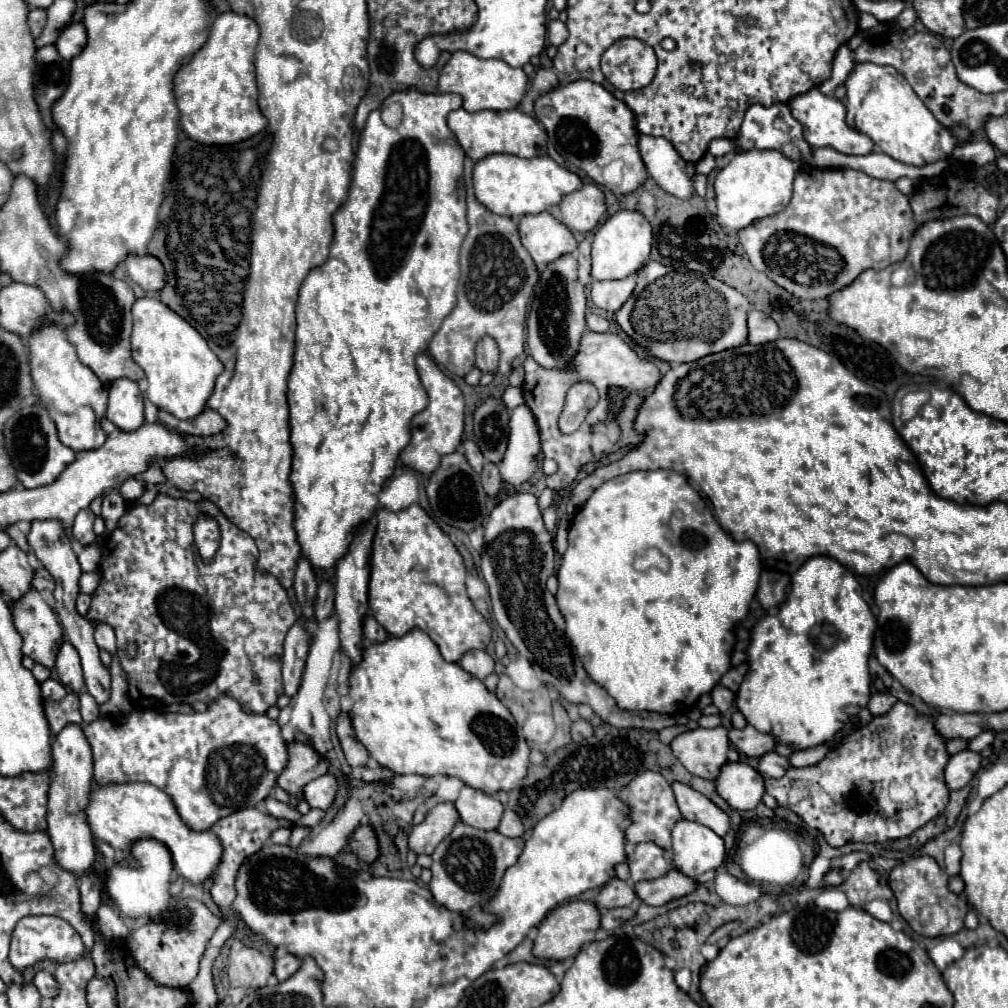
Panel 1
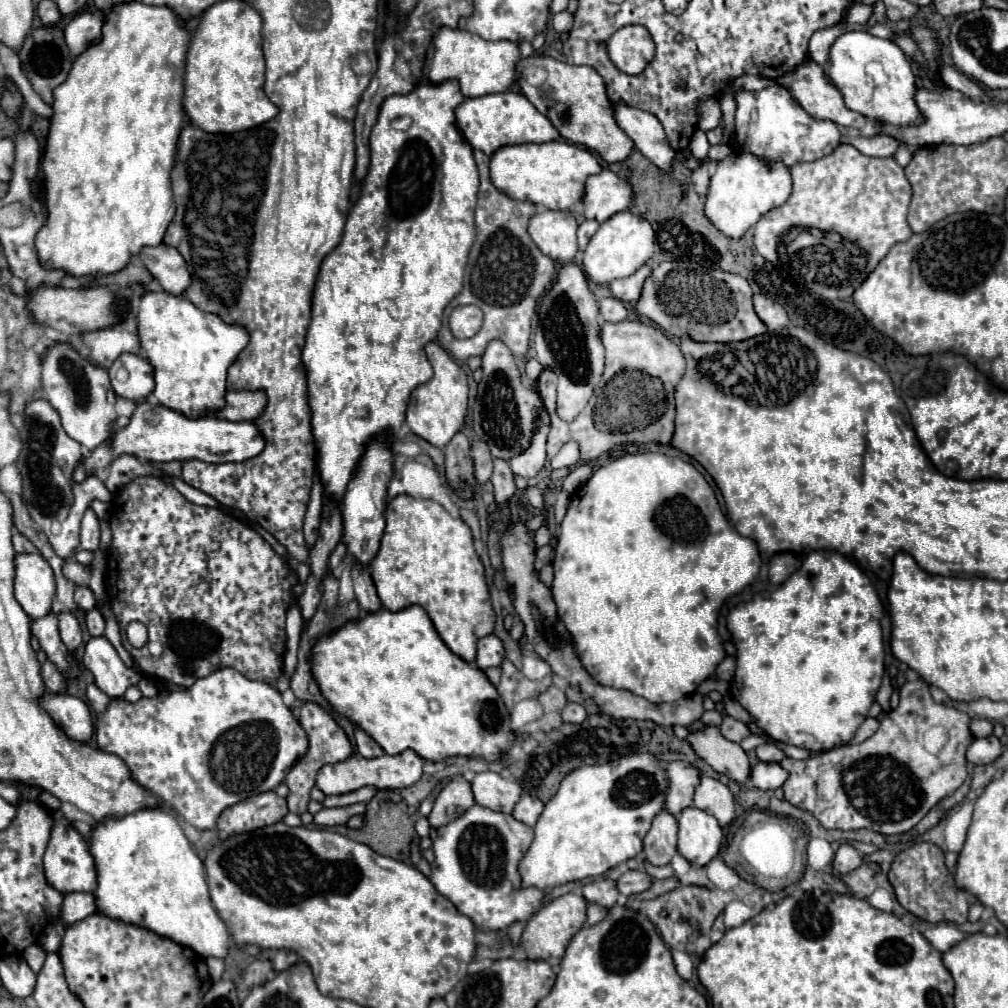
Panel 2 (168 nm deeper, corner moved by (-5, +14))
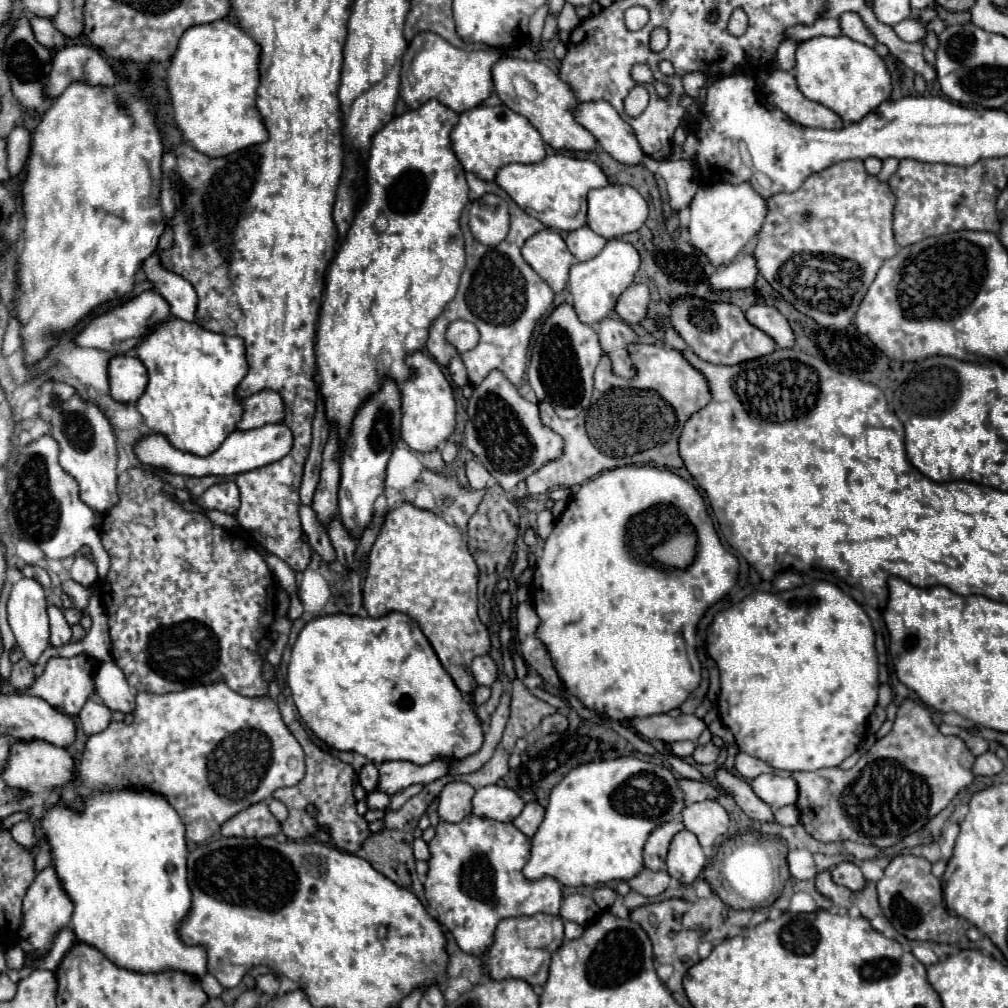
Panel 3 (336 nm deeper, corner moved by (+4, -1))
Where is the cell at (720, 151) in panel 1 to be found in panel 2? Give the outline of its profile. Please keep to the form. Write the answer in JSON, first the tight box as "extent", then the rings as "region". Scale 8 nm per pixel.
{"extent":[696,97,722,131],"region":[[[716,97],[700,99],[696,105],[696,115],[698,115],[698,123],[696,123],[698,129],[702,129],[702,131],[714,129],[722,119],[722,111],[720,111]]]}

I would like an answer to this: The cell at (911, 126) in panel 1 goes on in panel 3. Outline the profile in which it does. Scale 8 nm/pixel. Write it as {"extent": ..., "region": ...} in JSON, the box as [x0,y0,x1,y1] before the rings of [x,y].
{"extent":[795,36,893,124],"region":[[[821,36],[799,42],[795,58],[795,78],[803,96],[827,106],[829,110],[839,114],[845,124],[849,124],[849,120],[861,120],[865,112],[871,112],[873,108],[877,108],[877,104],[889,100],[893,92],[891,74],[885,60],[873,48],[859,44],[847,36]]]}

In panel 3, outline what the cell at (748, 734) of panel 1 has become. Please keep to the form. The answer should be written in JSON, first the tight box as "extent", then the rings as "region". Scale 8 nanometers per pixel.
{"extent":[693,742,721,764],"region":[[[709,742],[709,744],[697,746],[695,752],[693,752],[693,758],[695,758],[699,764],[711,764],[711,762],[717,762],[719,754],[721,754],[721,748],[715,746],[713,742]]]}

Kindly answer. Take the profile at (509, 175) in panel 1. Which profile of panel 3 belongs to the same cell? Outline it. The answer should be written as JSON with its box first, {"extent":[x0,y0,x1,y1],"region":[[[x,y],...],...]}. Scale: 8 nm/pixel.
{"extent":[495,154,609,232],"region":[[[553,154],[535,164],[503,166],[495,176],[495,184],[503,188],[519,208],[543,222],[547,228],[571,232],[587,224],[587,192],[591,188],[603,188],[609,182],[595,162]]]}

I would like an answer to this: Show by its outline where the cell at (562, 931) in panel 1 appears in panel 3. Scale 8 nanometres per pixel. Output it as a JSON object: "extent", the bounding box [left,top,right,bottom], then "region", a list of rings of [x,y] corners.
{"extent":[487,914,563,984],"region":[[[535,914],[535,916],[521,916],[521,918],[505,918],[499,922],[495,930],[495,942],[487,950],[487,966],[489,976],[493,980],[505,978],[521,978],[535,984],[545,984],[549,976],[549,962],[553,952],[563,944],[563,920],[561,916],[551,914]]]}

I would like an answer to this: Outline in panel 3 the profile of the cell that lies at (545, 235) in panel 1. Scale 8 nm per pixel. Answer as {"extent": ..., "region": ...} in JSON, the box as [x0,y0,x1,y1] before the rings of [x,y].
{"extent":[525,230,577,292],"region":[[[541,230],[525,240],[525,262],[551,286],[553,292],[561,292],[569,278],[569,268],[577,262],[569,252],[565,240],[555,230]]]}

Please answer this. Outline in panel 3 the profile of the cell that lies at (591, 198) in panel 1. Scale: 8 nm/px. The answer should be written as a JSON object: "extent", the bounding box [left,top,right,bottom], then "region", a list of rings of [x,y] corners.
{"extent":[587,184,647,238],"region":[[[607,184],[603,188],[591,190],[587,196],[587,226],[605,238],[619,238],[623,234],[635,232],[647,220],[647,202],[643,196],[631,186],[613,186]]]}

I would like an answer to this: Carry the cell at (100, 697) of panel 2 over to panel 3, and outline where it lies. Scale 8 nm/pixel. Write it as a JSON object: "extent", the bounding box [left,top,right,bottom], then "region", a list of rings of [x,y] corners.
{"extent":[79,700,111,736],"region":[[[87,700],[87,704],[79,712],[79,720],[81,720],[83,732],[87,736],[91,736],[91,734],[103,732],[109,726],[109,722],[111,722],[111,710],[105,704],[101,704],[101,702]]]}

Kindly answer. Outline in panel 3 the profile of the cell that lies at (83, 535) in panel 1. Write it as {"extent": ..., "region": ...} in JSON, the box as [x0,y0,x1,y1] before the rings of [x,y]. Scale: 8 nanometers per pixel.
{"extent":[69,556,97,586],"region":[[[77,556],[69,572],[71,572],[71,578],[83,586],[91,586],[97,582],[97,568],[87,556]]]}

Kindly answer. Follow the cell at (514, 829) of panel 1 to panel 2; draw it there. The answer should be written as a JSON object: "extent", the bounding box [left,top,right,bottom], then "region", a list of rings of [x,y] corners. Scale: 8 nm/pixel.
{"extent":[514,795,544,825],"region":[[[522,795],[522,799],[518,801],[518,805],[514,807],[514,817],[526,825],[536,825],[540,813],[544,809],[544,803],[538,797],[532,795]]]}

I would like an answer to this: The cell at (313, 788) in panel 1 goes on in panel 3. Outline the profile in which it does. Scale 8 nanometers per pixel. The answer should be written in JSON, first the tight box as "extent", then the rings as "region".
{"extent":[377,760,447,796],"region":[[[433,760],[427,766],[417,766],[413,762],[383,762],[379,766],[377,790],[395,796],[409,788],[411,784],[429,784],[447,774],[447,760]]]}

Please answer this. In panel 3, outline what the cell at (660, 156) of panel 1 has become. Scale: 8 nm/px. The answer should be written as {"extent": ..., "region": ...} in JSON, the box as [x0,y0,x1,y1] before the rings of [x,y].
{"extent":[575,102,645,166],"region":[[[581,102],[575,108],[577,122],[585,126],[599,142],[599,146],[609,152],[615,160],[627,166],[639,166],[645,152],[641,152],[641,144],[637,144],[637,136],[633,136],[633,128],[617,116],[617,110],[609,102]]]}

